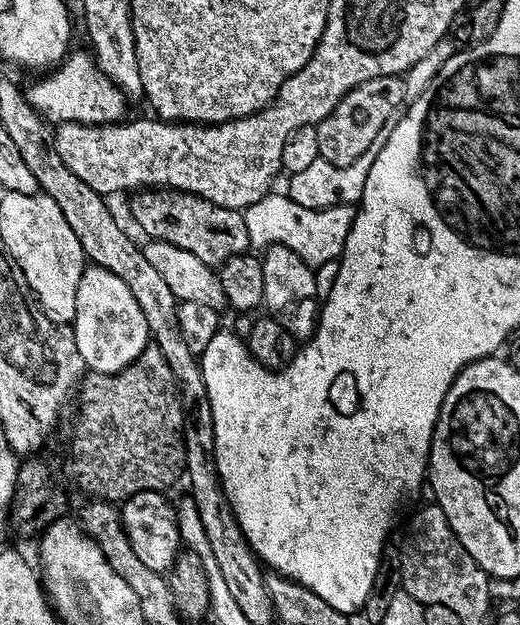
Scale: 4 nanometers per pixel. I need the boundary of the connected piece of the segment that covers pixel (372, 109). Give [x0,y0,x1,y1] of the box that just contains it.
[316,76,403,166]

